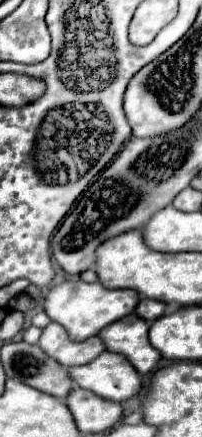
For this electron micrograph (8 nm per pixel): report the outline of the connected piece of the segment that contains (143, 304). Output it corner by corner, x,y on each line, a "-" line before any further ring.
141,299
135,313
147,321
155,321
159,319
163,313
167,311
167,303
163,301
155,301
155,299

